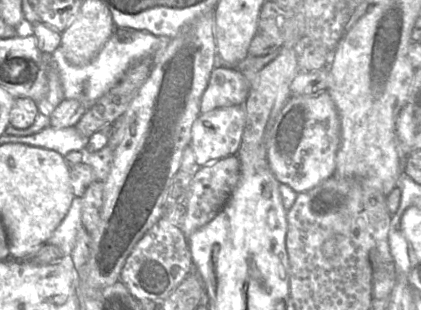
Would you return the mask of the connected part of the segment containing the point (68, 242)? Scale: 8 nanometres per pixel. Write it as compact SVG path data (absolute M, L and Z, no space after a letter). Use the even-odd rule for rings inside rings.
M75 196L64 219L46 242L57 246L61 250L62 260L59 261L68 261L75 244L76 235L79 229L83 226L81 207L82 199Z

